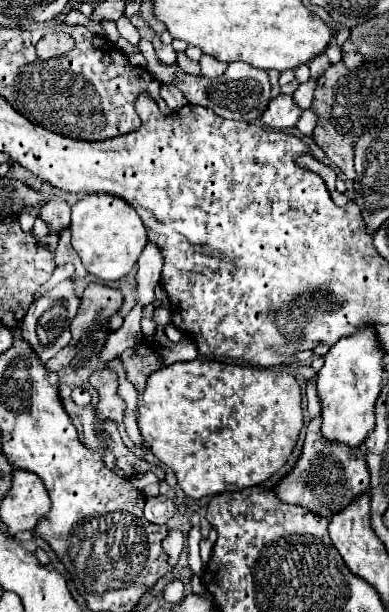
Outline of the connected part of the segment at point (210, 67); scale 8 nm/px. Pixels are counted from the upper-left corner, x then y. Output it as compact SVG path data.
M207 54L201 56L199 64L201 64L201 74L211 76L211 78L215 78L215 76L219 76L219 74L223 74L227 70L225 62L219 62L219 60L215 60L213 56L207 56Z

